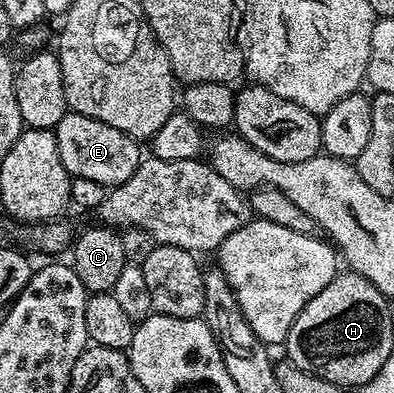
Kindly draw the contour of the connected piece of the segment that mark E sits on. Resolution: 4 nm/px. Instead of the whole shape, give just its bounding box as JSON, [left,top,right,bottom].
[53,111,144,189]

